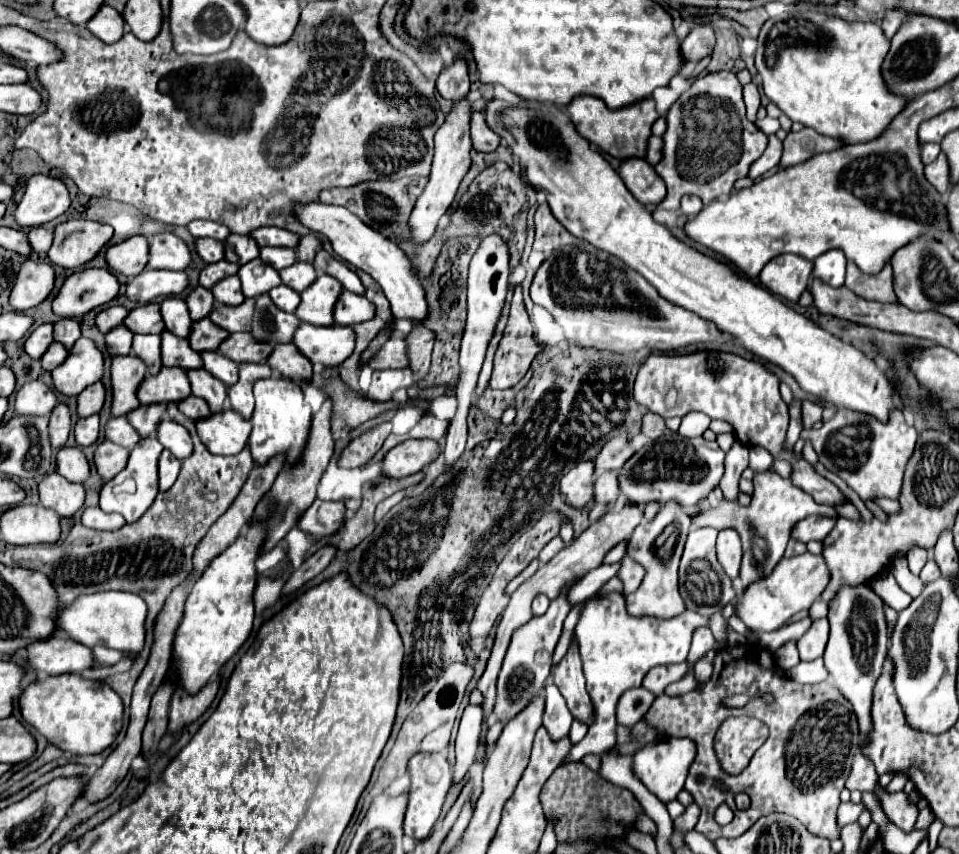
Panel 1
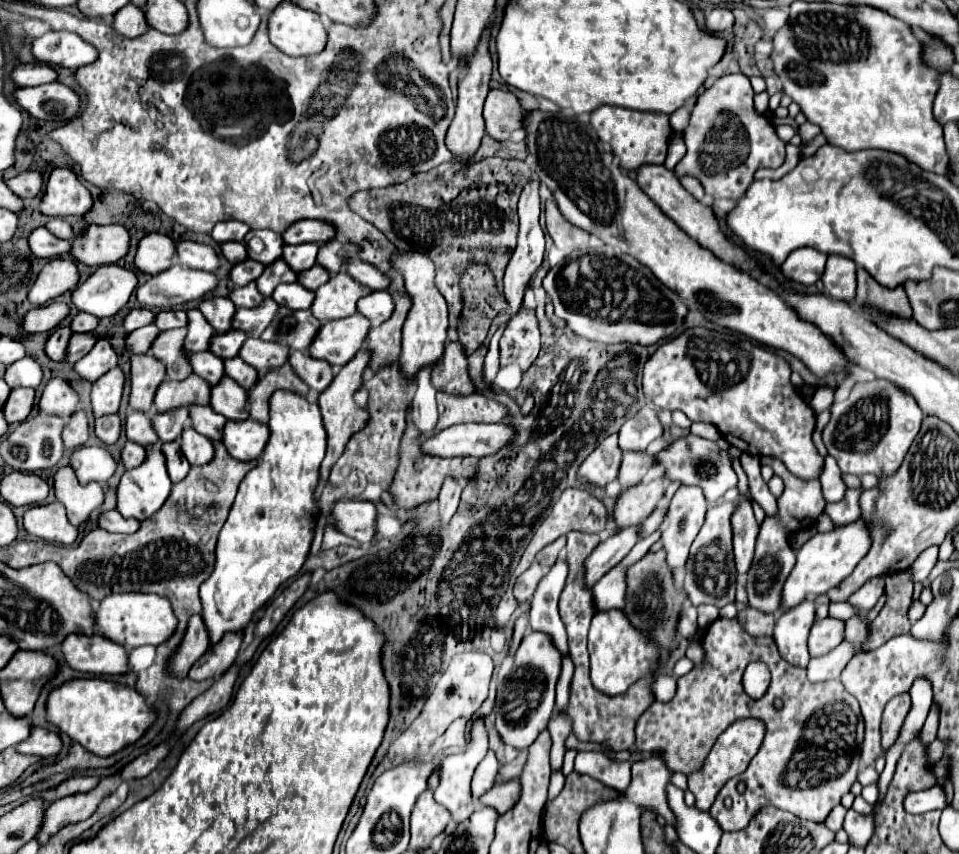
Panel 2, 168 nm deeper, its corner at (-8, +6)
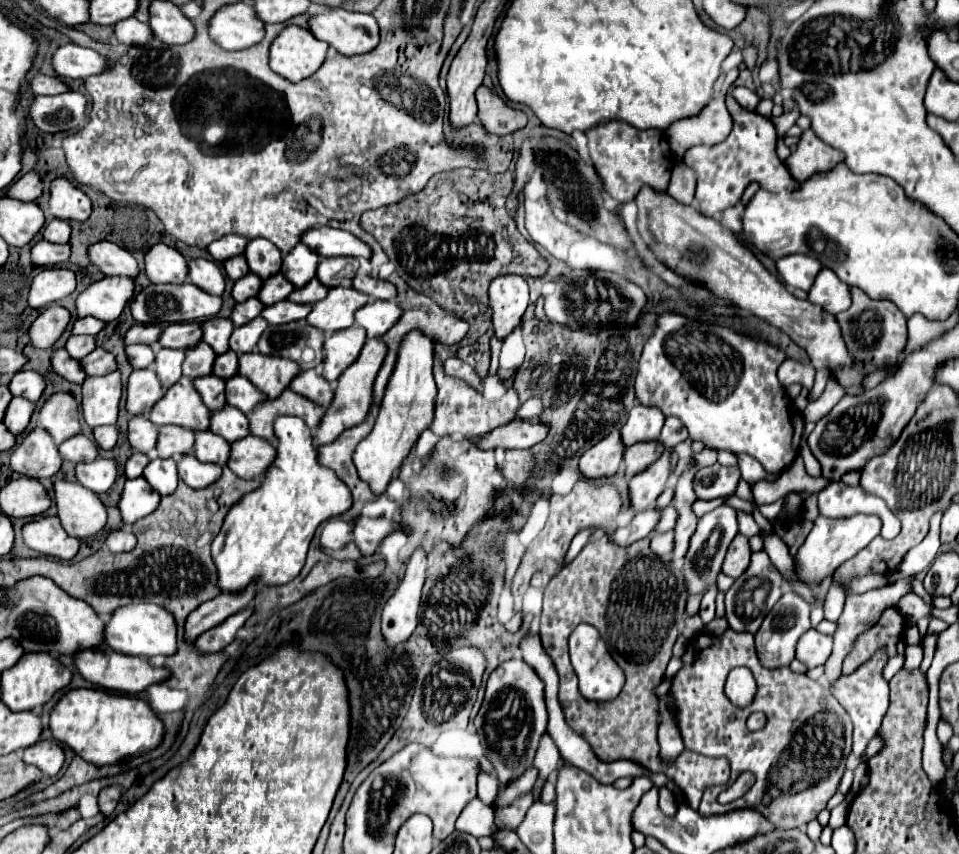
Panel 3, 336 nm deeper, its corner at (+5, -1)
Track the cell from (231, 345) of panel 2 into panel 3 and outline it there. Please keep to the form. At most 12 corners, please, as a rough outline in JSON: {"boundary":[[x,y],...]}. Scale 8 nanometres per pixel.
{"boundary":[[232,349],[216,357],[212,373],[236,375],[238,355]]}

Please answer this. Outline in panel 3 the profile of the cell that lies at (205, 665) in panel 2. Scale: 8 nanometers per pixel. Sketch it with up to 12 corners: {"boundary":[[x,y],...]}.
{"boundary":[[248,609],[196,639],[200,653],[224,651],[248,619]]}

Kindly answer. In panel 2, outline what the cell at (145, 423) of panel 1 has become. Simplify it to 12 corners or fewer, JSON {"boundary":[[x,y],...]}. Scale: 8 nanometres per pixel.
{"boundary":[[187,408],[169,410],[153,418],[161,442],[179,440],[189,426]]}

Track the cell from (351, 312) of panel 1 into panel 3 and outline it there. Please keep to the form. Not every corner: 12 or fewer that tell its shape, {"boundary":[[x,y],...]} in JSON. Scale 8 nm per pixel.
{"boundary":[[372,301],[356,311],[354,323],[380,337],[402,311],[396,301]]}

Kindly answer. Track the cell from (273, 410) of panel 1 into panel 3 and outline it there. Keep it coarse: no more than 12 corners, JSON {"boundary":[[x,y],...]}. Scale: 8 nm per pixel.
{"boundary":[[300,417],[228,511],[222,593],[290,583],[316,527],[350,509]]}

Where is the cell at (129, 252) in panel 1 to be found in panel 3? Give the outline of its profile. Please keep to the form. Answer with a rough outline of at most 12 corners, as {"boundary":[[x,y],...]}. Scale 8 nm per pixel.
{"boundary":[[164,243],[144,255],[152,283],[186,279],[186,259]]}

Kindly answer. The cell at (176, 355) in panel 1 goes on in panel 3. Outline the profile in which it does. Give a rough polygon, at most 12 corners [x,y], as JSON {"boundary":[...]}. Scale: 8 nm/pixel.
{"boundary":[[216,375],[194,379],[204,405],[224,405],[224,381]]}

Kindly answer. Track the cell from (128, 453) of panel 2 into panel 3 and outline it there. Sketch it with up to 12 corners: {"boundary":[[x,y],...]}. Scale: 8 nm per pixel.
{"boundary":[[132,453],[126,461],[126,477],[140,477],[148,455]]}

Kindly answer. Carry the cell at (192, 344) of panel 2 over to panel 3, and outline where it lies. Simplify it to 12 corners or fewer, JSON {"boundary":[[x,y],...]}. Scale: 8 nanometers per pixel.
{"boundary":[[204,341],[184,349],[186,377],[212,373],[216,353]]}

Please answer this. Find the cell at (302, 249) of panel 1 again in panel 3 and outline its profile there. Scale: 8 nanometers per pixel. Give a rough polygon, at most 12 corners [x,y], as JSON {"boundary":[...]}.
{"boundary":[[324,257],[316,277],[326,287],[350,285],[358,271],[354,257]]}

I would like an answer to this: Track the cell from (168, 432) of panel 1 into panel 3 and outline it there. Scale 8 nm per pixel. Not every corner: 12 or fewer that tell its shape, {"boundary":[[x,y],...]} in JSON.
{"boundary":[[192,453],[178,461],[178,475],[192,489],[220,477],[220,465]]}

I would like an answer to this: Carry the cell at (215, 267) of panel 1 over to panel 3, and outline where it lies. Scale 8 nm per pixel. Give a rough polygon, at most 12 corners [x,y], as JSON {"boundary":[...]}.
{"boundary":[[246,273],[232,287],[234,301],[256,297],[260,277]]}

